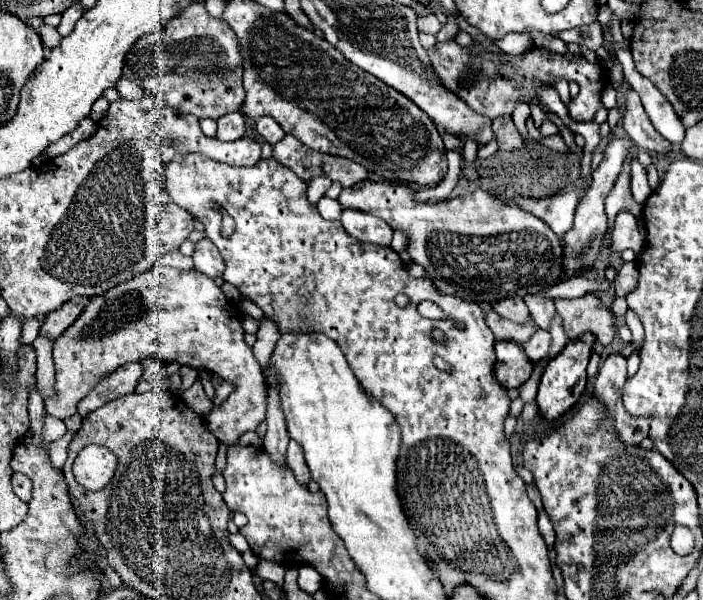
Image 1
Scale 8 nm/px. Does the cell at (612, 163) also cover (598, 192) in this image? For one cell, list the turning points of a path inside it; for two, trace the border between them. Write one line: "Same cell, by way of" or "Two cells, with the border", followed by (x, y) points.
Same cell, by way of (599, 182)

